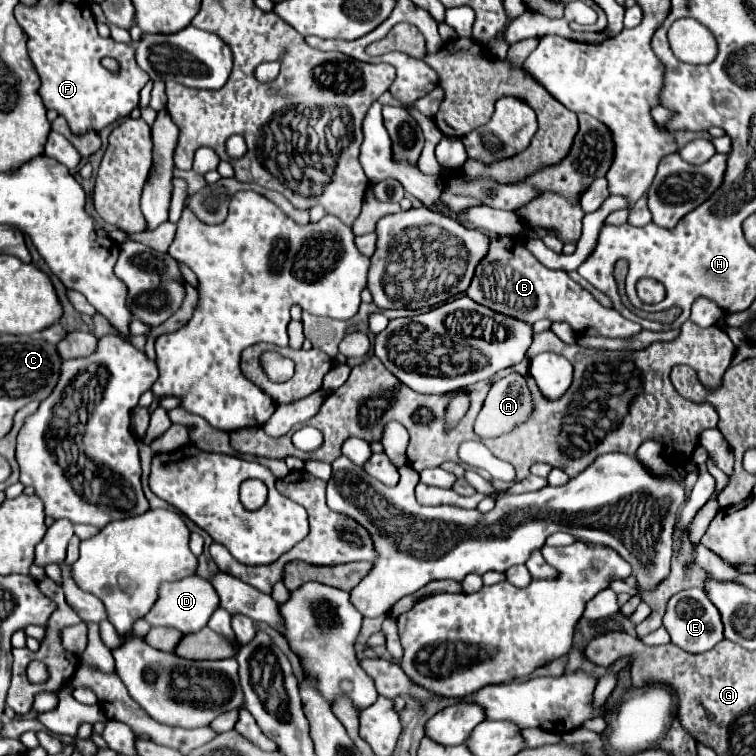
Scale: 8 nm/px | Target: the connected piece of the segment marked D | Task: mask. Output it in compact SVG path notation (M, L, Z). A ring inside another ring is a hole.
M192 575L174 583L162 583L158 591L158 599L154 607L144 615L144 619L152 627L172 627L172 629L178 629L182 635L190 635L204 629L208 619L218 607L220 607L220 601L214 589L210 589L210 583L198 575Z

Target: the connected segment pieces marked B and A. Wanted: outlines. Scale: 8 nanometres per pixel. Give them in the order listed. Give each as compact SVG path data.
M488 231L484 233L492 239L490 253L482 259L482 265L478 265L474 273L474 281L466 289L466 295L476 303L530 325L540 319L550 319L552 323L566 321L578 335L628 339L642 331L638 323L624 319L614 309L602 307L586 289L572 281L564 271L544 267L524 245L510 241L508 235L494 235Z
M510 373L492 385L474 423L474 433L492 439L506 435L530 419L532 407L534 401L528 391L526 377Z

